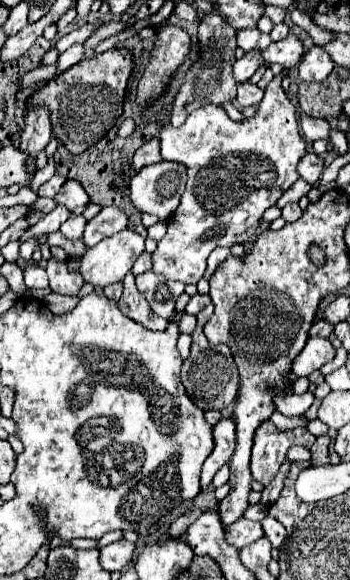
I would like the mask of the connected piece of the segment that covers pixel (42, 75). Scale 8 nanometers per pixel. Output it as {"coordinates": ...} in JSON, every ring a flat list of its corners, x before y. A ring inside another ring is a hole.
{"coordinates":[[48,64,48,66,40,66,40,68,34,68,32,72,28,72,26,76,22,76,22,88,26,86,32,86,32,84,38,84,38,82,46,82,46,80,52,80,60,74,58,70,58,64]]}

